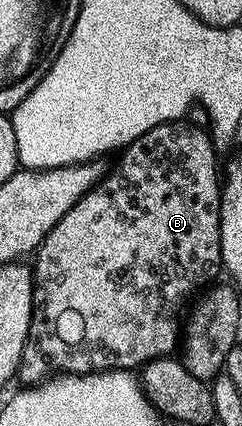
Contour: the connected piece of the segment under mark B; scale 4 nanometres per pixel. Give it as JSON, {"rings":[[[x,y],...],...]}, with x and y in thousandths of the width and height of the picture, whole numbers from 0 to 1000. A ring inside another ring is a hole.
{"rings":[[[736,282],[727,286],[678,286],[640,300],[624,300],[607,310],[591,310],[591,319],[574,319],[496,354],[492,369],[500,369],[500,373],[488,376],[483,392],[467,399],[467,411],[459,411],[455,418],[450,411],[421,415],[417,425],[388,437],[384,446],[347,455],[326,469],[326,479],[310,479],[310,488],[293,488],[293,498],[277,498],[277,507],[260,507],[260,516],[244,516],[244,526],[227,526],[227,535],[211,535],[211,545],[169,566],[169,575],[153,580],[145,603],[132,608],[140,615],[128,615],[136,638],[136,749],[120,763],[120,786],[95,817],[87,862],[70,866],[66,876],[74,890],[91,887],[91,892],[103,894],[91,899],[99,899],[107,908],[157,904],[223,883],[248,883],[256,878],[417,878],[434,869],[545,871],[554,864],[591,862],[599,852],[632,847],[645,840],[711,833],[719,829],[715,819],[723,819],[723,824],[736,819],[740,805],[756,793],[756,749],[769,744],[789,711],[897,653],[888,650],[893,643],[901,641],[909,646],[921,634],[913,620],[913,566],[905,563],[905,488],[913,486],[913,430],[921,418],[905,406],[905,380],[897,390],[897,352],[880,345],[884,326],[872,322],[868,308],[860,303],[847,305],[826,305],[822,298],[793,296],[781,282]]]}

